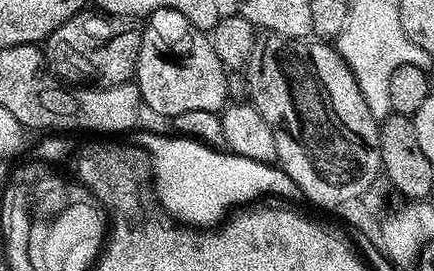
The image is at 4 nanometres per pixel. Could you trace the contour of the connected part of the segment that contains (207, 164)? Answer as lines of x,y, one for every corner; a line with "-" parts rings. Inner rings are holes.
136,131
134,143
144,153
160,152
160,160
150,161
154,176
153,187
157,199
170,215
185,218
191,224
204,223
203,208
235,208
238,204
247,204
258,196
280,196
280,201
303,200
303,191
289,178
289,174
275,164
253,162
253,158
234,156
226,150
216,150
190,138
166,140
163,136
154,136
151,132

